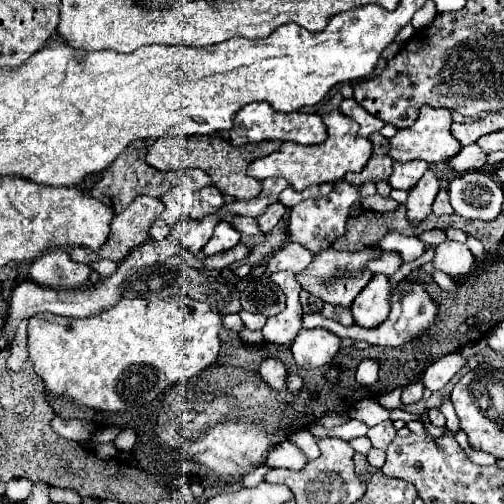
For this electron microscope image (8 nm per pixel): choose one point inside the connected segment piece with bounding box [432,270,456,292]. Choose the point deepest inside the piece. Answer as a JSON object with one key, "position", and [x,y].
{"position":[443,280]}

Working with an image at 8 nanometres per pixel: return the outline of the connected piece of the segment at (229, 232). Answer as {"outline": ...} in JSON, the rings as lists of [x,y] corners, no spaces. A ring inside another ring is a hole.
{"outline":[[[220,222],[216,228],[214,228],[214,234],[212,238],[208,240],[208,244],[202,248],[202,252],[206,256],[214,256],[218,252],[226,252],[228,248],[236,246],[240,242],[240,234],[228,224],[228,222]]]}

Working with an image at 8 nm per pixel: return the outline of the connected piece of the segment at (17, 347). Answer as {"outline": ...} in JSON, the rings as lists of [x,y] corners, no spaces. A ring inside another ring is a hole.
{"outline":[[[26,320],[18,326],[18,330],[16,330],[16,336],[14,336],[14,340],[10,342],[10,356],[8,356],[8,360],[6,360],[6,364],[8,364],[8,368],[10,370],[14,370],[14,372],[18,372],[20,368],[22,368],[22,364],[28,360],[28,338],[26,338]]]}

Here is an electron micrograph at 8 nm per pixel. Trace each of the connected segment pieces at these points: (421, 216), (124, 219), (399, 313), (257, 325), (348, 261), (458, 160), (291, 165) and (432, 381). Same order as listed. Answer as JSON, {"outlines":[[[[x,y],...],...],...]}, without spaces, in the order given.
{"outlines":[[[[428,170],[424,174],[424,178],[410,190],[410,196],[406,200],[406,220],[410,220],[410,224],[420,224],[424,222],[430,212],[432,212],[432,202],[436,198],[440,190],[440,184],[438,184],[438,178],[432,170]]],[[[136,196],[136,200],[132,200],[132,204],[124,212],[114,216],[112,226],[110,226],[112,228],[110,236],[108,236],[108,240],[104,242],[104,246],[100,250],[90,250],[90,248],[82,248],[82,246],[74,246],[74,248],[70,248],[70,258],[74,262],[80,262],[80,264],[92,264],[92,262],[104,260],[104,258],[120,264],[128,256],[128,252],[132,252],[136,246],[144,244],[150,238],[150,234],[148,234],[150,226],[156,222],[156,218],[162,214],[162,210],[164,210],[164,204],[162,204],[160,198]]],[[[402,284],[402,286],[394,286],[392,294],[390,294],[390,316],[386,318],[386,322],[382,322],[378,328],[372,330],[358,330],[358,326],[342,326],[330,318],[324,318],[322,314],[302,314],[302,328],[330,328],[336,336],[340,338],[352,338],[352,340],[366,340],[370,344],[378,344],[378,346],[386,346],[386,348],[394,348],[394,346],[402,346],[418,336],[422,336],[422,332],[426,332],[438,316],[438,306],[436,302],[430,298],[430,294],[420,286],[420,284]]],[[[240,310],[240,318],[242,318],[244,326],[250,328],[250,330],[262,330],[264,324],[266,324],[264,314],[252,314],[252,312],[246,312],[246,310]]],[[[326,248],[312,260],[312,264],[308,264],[308,268],[304,268],[304,272],[296,274],[296,278],[306,292],[318,296],[320,300],[334,306],[350,306],[354,298],[374,278],[374,274],[368,270],[368,260],[374,260],[374,258],[376,258],[374,248],[366,248],[360,252],[340,252],[334,248]]],[[[470,144],[466,148],[460,150],[460,154],[456,154],[448,164],[452,170],[456,172],[470,172],[470,170],[480,170],[486,162],[486,154],[478,148],[478,144]]],[[[338,110],[326,112],[321,115],[321,118],[328,132],[326,142],[322,142],[318,146],[300,146],[300,144],[294,144],[294,142],[284,142],[280,146],[280,150],[272,152],[270,156],[254,160],[248,166],[248,176],[258,178],[258,180],[264,180],[264,178],[270,178],[270,176],[282,176],[290,182],[290,186],[294,190],[304,190],[312,184],[338,182],[348,172],[360,172],[364,168],[364,164],[368,162],[370,154],[372,154],[370,138],[358,136],[356,134],[358,124]]],[[[458,352],[448,354],[448,356],[440,358],[438,362],[434,362],[432,366],[428,366],[428,370],[424,372],[422,384],[432,392],[440,390],[464,364],[466,364],[466,358],[462,354],[458,354]]]]}

